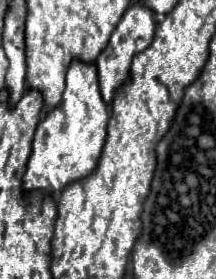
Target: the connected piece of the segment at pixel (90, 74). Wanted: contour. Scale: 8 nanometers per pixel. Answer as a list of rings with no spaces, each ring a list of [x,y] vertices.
[[[75,60],[67,72],[63,100],[37,126],[33,152],[23,176],[23,192],[63,192],[65,186],[93,174],[97,168],[97,158],[101,156],[101,146],[105,144],[107,122],[109,110],[99,92],[95,64],[83,64]]]

